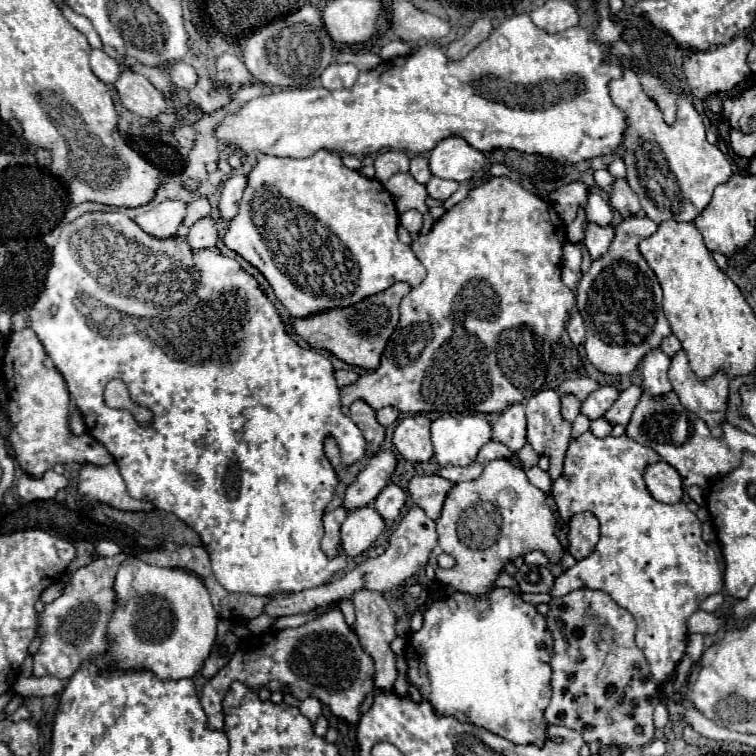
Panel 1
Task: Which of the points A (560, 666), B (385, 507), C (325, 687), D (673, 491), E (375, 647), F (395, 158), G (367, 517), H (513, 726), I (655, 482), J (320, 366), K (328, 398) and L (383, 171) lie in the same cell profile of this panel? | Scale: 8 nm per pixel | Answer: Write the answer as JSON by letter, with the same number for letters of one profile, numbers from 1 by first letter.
{"A":1,"B":2,"C":3,"D":4,"E":5,"F":6,"G":7,"H":8,"I":4,"J":9,"K":9,"L":6}

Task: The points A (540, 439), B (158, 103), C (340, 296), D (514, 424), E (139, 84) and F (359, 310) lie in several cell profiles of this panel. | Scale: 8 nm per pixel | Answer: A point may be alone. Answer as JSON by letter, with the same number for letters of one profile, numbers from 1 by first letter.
{"A":1,"B":2,"C":3,"D":4,"E":2,"F":5}

